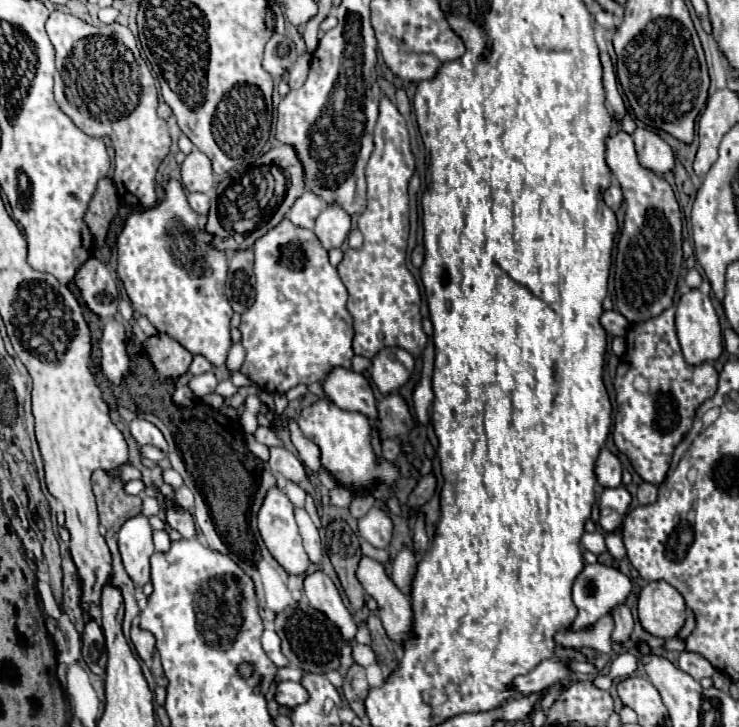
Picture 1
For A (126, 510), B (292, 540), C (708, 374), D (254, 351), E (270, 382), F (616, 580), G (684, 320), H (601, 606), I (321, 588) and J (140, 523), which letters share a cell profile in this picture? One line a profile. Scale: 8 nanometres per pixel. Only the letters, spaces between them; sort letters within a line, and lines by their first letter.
A
B
C
D E
F H
G
I
J

